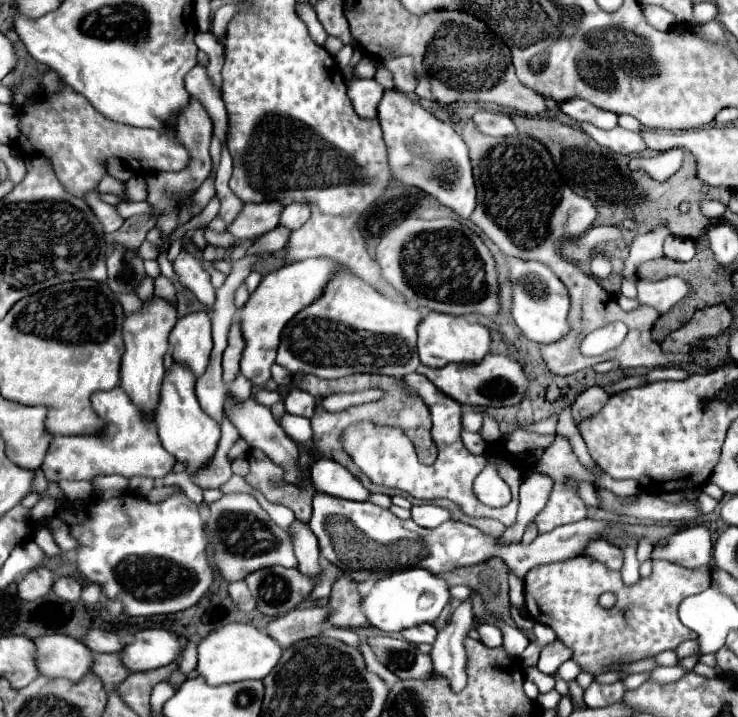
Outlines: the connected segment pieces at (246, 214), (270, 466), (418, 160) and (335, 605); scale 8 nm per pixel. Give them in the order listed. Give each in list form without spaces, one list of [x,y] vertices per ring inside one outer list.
[[[268,201],[268,203],[246,203],[244,209],[240,211],[240,215],[236,217],[236,221],[228,227],[228,231],[236,237],[236,239],[256,239],[262,237],[264,233],[276,229],[280,223],[280,213],[284,211],[284,207],[276,201]]]
[[[256,449],[248,453],[248,461],[250,461],[250,473],[246,475],[246,483],[252,489],[260,491],[268,501],[290,507],[296,519],[308,523],[312,515],[314,488],[308,486],[302,491],[296,485],[284,483],[282,481],[284,471],[278,469],[268,457],[264,457]]]
[[[396,89],[384,91],[384,97],[378,105],[378,119],[384,131],[394,181],[424,189],[442,205],[468,219],[476,207],[476,185],[472,177],[468,147],[454,131],[454,127],[436,119],[406,93]]]
[[[340,575],[330,593],[330,603],[328,607],[332,609],[330,615],[330,625],[338,627],[370,627],[370,623],[364,619],[364,611],[360,609],[360,591],[358,591],[358,581]]]

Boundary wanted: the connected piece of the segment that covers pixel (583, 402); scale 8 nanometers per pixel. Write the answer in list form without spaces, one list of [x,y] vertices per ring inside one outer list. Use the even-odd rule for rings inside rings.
[[[590,387],[584,393],[580,393],[578,399],[574,401],[574,423],[576,423],[576,427],[584,419],[588,419],[596,411],[600,411],[600,407],[604,407],[604,403],[610,397],[612,397],[612,393],[608,393],[604,387]]]

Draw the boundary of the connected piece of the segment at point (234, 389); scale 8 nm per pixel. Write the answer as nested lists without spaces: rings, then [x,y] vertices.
[[[236,377],[236,381],[230,385],[230,399],[236,399],[238,403],[251,398],[252,383],[246,377]]]

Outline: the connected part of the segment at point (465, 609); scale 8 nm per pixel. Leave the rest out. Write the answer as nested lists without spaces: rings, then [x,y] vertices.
[[[466,599],[458,609],[454,609],[448,625],[438,633],[438,639],[432,647],[432,663],[436,675],[448,679],[454,693],[460,693],[466,687],[466,649],[464,639],[468,631],[474,627],[474,613],[470,599]]]

